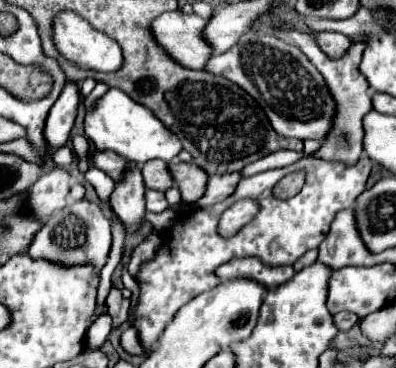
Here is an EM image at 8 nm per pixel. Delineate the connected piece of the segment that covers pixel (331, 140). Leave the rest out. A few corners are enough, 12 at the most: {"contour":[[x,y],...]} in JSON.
{"contour":[[283,31],[335,99],[331,129],[311,157],[355,165],[373,109],[359,71],[365,43],[333,61],[311,35]]}

